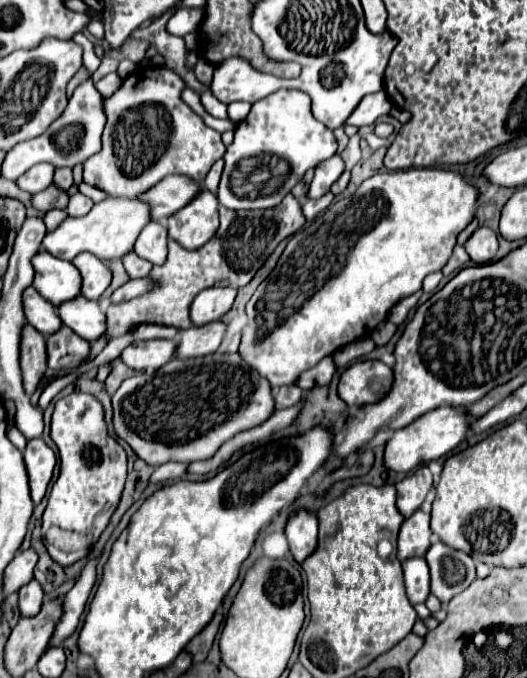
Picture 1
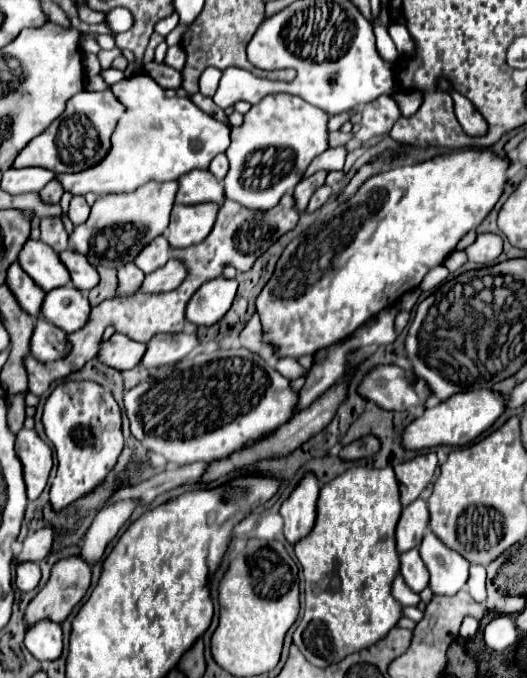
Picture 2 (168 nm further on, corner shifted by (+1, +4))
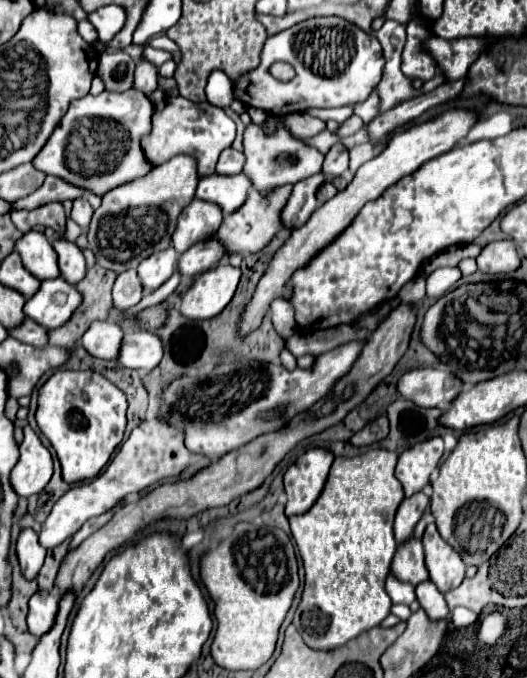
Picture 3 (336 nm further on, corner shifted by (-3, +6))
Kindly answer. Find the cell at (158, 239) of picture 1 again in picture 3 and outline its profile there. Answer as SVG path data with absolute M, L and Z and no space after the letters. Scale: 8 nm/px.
M167 248L159 254L151 254L145 262L141 262L137 274L141 278L143 290L153 292L163 282L167 282L169 276L175 272L175 262L177 262L177 252L173 248Z

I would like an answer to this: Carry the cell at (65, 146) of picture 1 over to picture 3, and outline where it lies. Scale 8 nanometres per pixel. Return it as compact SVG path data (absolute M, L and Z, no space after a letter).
M127 90L123 94L101 92L99 96L89 94L75 100L45 148L33 160L33 166L43 174L63 178L73 186L103 196L155 168L153 162L145 162L145 154L141 154L141 138L151 132L153 110L151 100L141 94L141 90Z

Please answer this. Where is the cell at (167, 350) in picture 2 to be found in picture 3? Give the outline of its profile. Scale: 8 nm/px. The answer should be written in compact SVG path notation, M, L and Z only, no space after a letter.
M151 332L125 334L121 342L121 354L117 354L117 364L133 370L153 370L163 358L163 344Z

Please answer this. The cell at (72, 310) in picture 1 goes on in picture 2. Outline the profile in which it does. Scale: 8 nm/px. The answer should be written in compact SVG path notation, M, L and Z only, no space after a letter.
M63 286L49 292L41 308L41 316L51 320L67 334L77 332L77 328L83 328L89 322L89 312L91 304L87 296L73 286Z

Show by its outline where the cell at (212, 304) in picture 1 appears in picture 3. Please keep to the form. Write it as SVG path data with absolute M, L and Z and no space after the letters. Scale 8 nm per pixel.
M217 264L213 270L207 270L201 276L197 276L193 280L193 284L185 292L181 292L179 312L183 316L191 318L191 320L205 320L205 318L217 316L231 302L235 290L237 290L239 278L241 278L241 270L239 268L235 268L231 264Z

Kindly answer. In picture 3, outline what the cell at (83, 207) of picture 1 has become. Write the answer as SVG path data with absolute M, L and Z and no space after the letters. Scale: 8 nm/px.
M85 198L73 200L73 210L71 210L71 220L77 222L81 228L87 228L93 216L93 208Z

